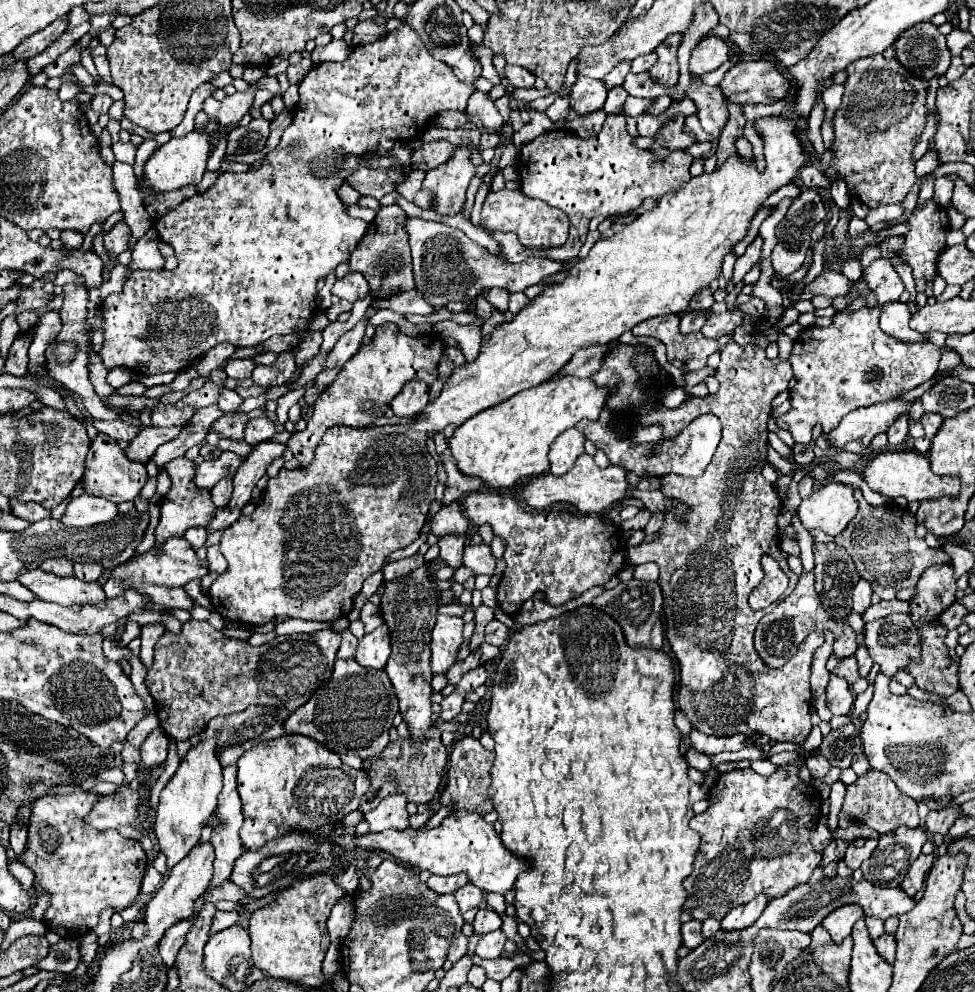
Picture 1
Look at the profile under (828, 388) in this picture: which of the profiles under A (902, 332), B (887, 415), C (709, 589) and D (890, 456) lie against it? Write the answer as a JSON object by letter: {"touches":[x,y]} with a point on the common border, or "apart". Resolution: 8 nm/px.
{"A":{"touches":[894,336]},"B":{"touches":[859,407]},"C":{"touches":[791,367]},"D":"apart"}

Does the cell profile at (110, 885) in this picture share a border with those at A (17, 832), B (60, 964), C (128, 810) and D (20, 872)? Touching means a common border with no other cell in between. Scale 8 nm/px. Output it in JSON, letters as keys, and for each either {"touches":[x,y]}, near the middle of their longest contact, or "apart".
{"A":{"touches":[27,842]},"B":{"touches":[70,939]},"C":{"touches":[92,826]},"D":{"touches":[30,869]}}

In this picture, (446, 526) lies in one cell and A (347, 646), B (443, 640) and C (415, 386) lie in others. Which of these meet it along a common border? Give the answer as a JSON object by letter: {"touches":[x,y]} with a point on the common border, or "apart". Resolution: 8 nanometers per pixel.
{"A":"apart","B":"apart","C":"apart"}

